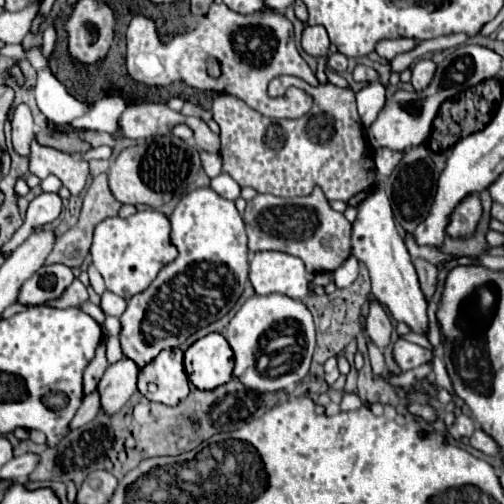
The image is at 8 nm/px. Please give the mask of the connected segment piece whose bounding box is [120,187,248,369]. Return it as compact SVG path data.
M212 187L194 189L188 195L184 195L180 203L174 207L170 215L170 227L170 241L178 249L178 257L172 263L164 265L158 277L150 283L150 287L134 295L128 301L126 311L120 315L120 347L124 357L132 359L138 369L146 367L162 349L180 347L198 329L222 319L240 299L248 281L246 231L234 201L220 197Z

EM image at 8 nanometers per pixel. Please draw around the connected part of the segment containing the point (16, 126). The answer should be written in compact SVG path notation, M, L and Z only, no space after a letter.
M22 103L16 107L14 121L12 121L12 145L14 151L22 157L30 155L30 143L34 139L34 119L30 109Z

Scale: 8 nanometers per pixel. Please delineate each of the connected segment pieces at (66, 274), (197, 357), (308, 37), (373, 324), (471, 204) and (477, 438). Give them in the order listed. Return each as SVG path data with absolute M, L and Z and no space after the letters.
M44 265L40 267L20 289L20 305L44 305L58 299L66 287L74 281L70 267L66 265Z
M210 333L192 343L184 353L184 369L198 389L216 389L232 377L232 349L220 333Z
M306 27L302 33L302 49L312 57L326 57L330 39L324 27Z
M370 295L370 313L366 317L366 335L378 345L378 349L384 351L384 347L390 343L392 337L392 323L386 315L386 311L380 307L380 303Z
M470 195L450 215L450 223L446 227L446 233L454 239L456 237L470 237L470 235L474 235L474 231L480 223L480 217L482 217L480 197Z
M476 429L476 431L472 433L470 445L472 445L474 449L482 451L484 455L498 455L498 453L500 453L498 443L494 443L494 439L492 439L488 433L484 433L482 429Z

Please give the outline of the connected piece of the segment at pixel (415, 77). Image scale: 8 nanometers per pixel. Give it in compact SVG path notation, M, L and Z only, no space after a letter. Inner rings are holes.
M420 59L412 65L412 85L416 91L422 91L430 85L432 77L436 73L436 63L432 59Z

